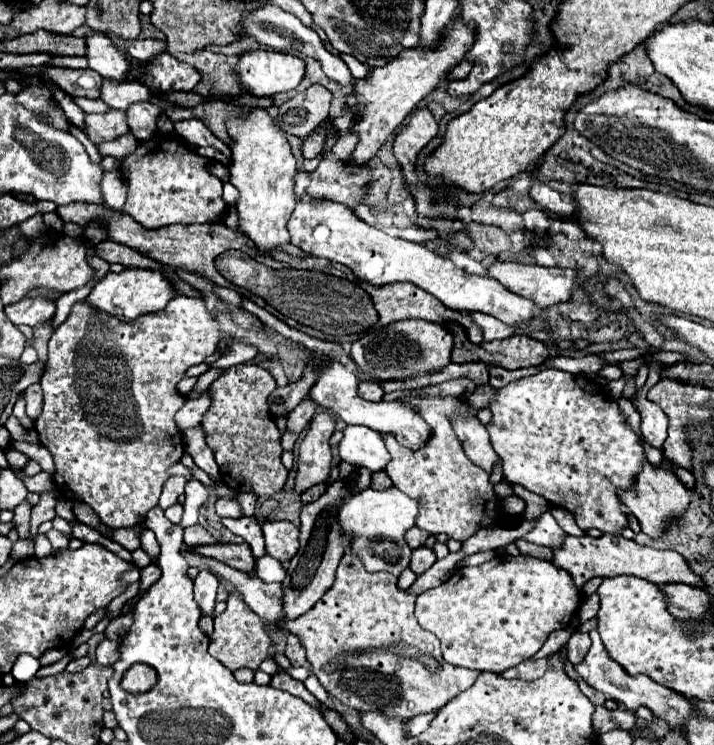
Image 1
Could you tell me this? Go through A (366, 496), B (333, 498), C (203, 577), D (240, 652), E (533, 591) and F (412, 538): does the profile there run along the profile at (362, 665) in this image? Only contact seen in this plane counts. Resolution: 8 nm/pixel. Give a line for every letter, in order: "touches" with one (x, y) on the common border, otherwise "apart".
A: touches (370, 570)
B: touches (319, 597)
C: touches (211, 571)
D: touches (253, 610)
E: touches (439, 642)
F: apart

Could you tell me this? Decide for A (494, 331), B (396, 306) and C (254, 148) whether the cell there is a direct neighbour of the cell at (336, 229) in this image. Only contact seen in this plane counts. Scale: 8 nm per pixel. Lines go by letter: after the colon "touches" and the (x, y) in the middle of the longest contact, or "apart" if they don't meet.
A: touches (495, 318)
B: touches (419, 288)
C: touches (289, 219)

